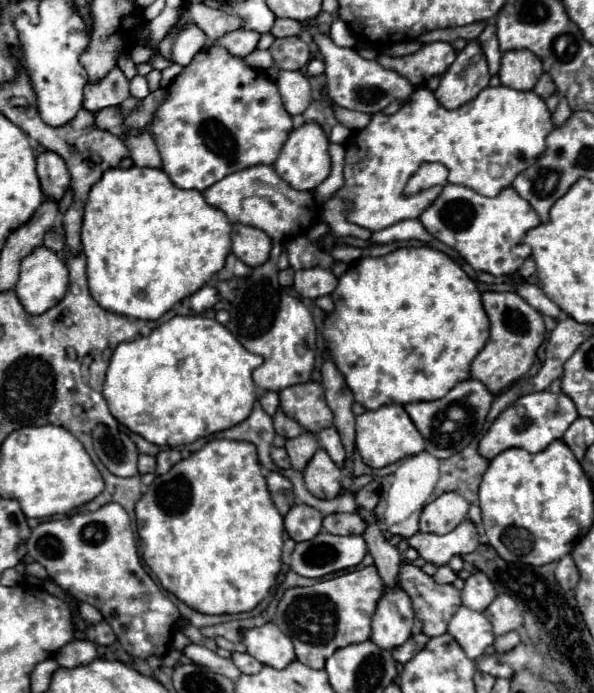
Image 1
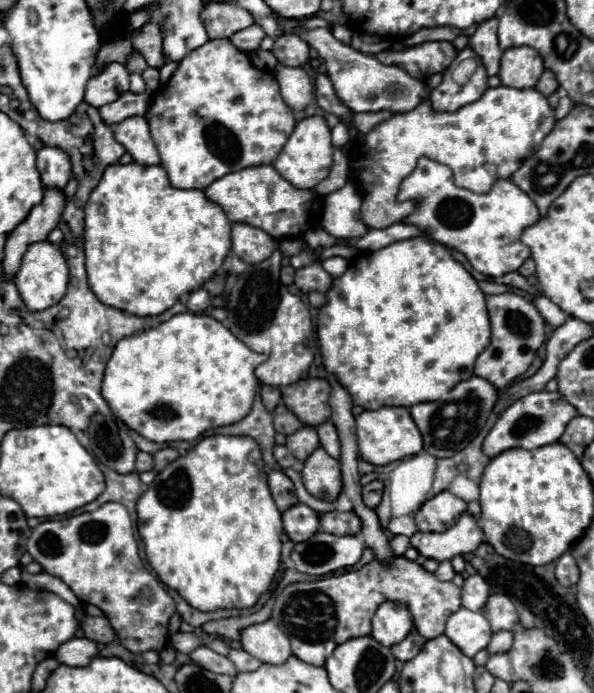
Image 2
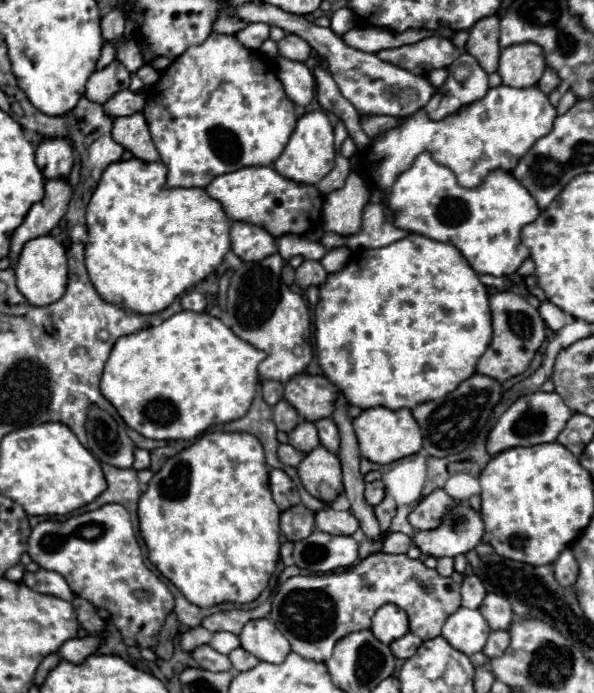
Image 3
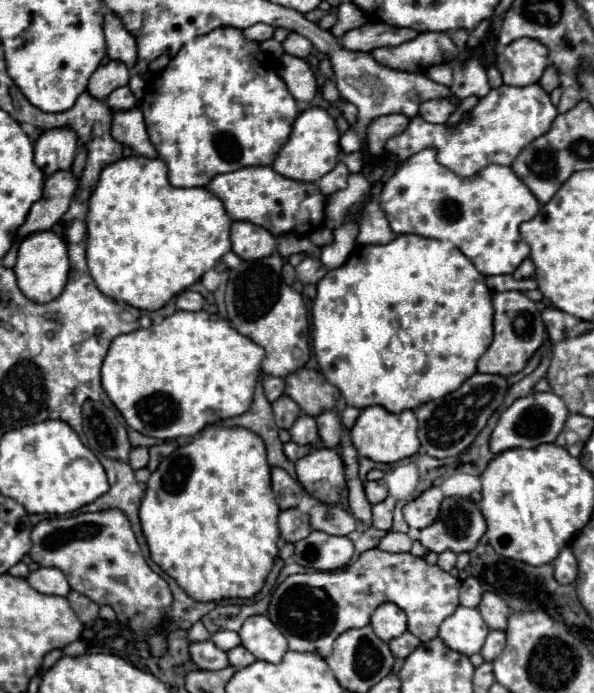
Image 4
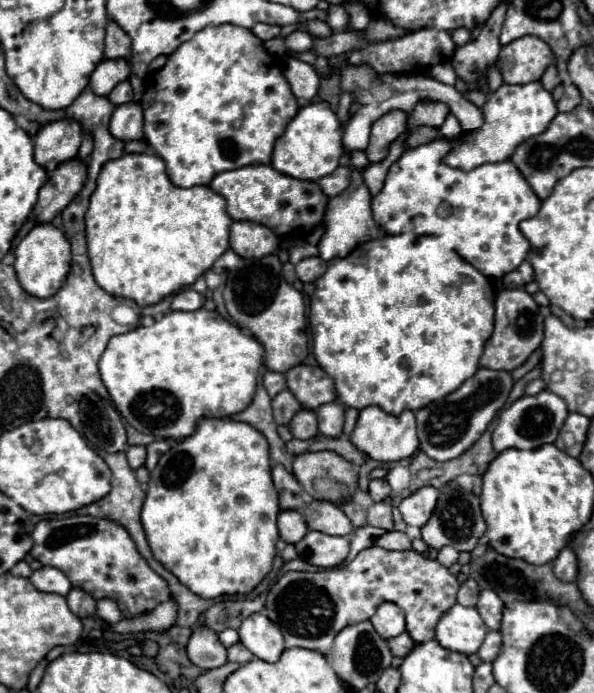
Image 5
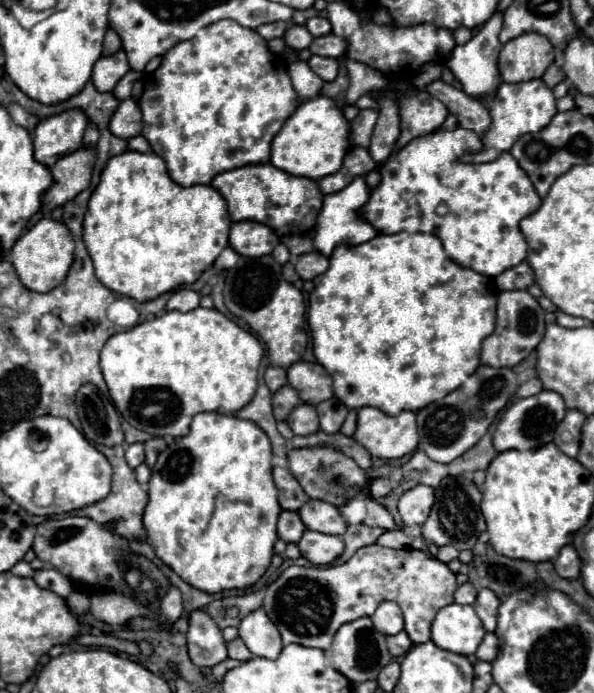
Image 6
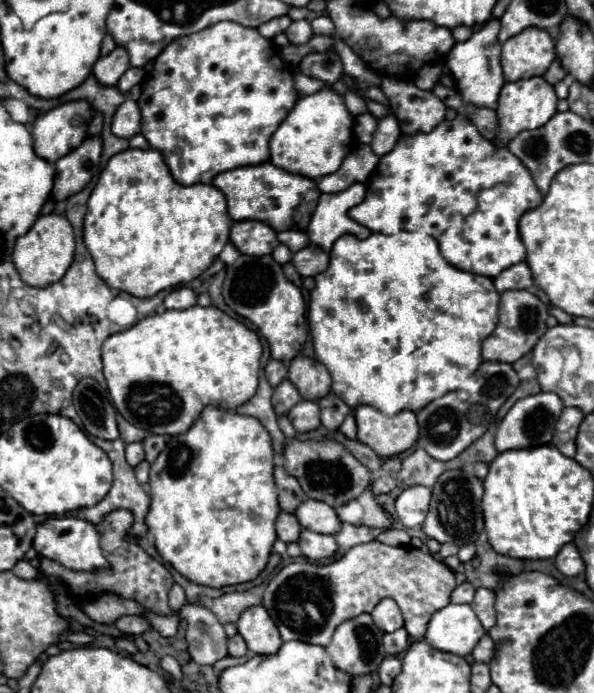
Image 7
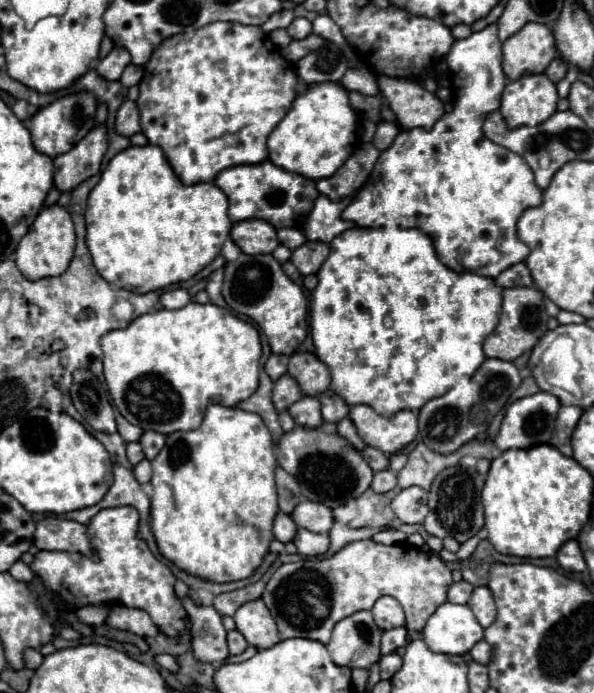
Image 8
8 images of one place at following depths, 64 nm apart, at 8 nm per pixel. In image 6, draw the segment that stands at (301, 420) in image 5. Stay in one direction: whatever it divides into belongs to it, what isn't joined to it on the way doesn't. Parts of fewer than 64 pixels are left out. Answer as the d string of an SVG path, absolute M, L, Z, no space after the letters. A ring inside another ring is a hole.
M300 404L288 418L288 424L296 436L308 436L318 432L318 414L314 406Z

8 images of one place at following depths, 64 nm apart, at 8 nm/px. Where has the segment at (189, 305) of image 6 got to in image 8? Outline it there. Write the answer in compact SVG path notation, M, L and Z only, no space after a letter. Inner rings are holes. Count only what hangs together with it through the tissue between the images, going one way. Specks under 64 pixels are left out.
M176 288L176 290L168 290L162 294L160 302L164 308L184 308L188 302L192 300L190 292L184 288Z

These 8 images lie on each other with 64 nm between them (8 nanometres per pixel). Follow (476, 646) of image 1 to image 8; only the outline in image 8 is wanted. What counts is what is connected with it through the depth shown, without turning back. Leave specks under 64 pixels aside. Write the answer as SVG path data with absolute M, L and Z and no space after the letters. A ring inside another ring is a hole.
M446 602L428 618L422 636L432 652L462 656L484 638L484 628L468 606Z

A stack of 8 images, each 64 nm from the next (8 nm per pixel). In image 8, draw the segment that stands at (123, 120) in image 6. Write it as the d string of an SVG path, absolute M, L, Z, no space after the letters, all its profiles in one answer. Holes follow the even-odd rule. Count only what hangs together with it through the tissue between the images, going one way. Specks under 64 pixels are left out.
M126 100L126 102L120 106L120 110L118 110L118 114L116 114L116 124L114 124L114 128L116 128L116 132L118 132L120 136L126 136L126 138L130 138L130 136L134 136L134 134L138 134L138 132L142 130L142 128L140 128L140 114L138 114L136 102Z

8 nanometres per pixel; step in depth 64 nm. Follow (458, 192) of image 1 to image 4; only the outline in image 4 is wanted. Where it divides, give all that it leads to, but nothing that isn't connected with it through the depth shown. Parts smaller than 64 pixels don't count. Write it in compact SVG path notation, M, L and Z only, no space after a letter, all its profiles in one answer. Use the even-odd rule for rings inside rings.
M426 148L418 154L410 156L406 162L400 162L394 174L384 182L382 194L380 194L380 206L386 212L386 218L390 222L390 228L398 234L418 234L424 238L436 238L436 240L448 240L452 242L472 264L474 268L484 274L512 274L524 258L528 258L530 248L520 242L520 224L532 220L540 204L532 196L532 192L516 178L512 172L512 192L446 192L446 168L436 162L436 150Z

